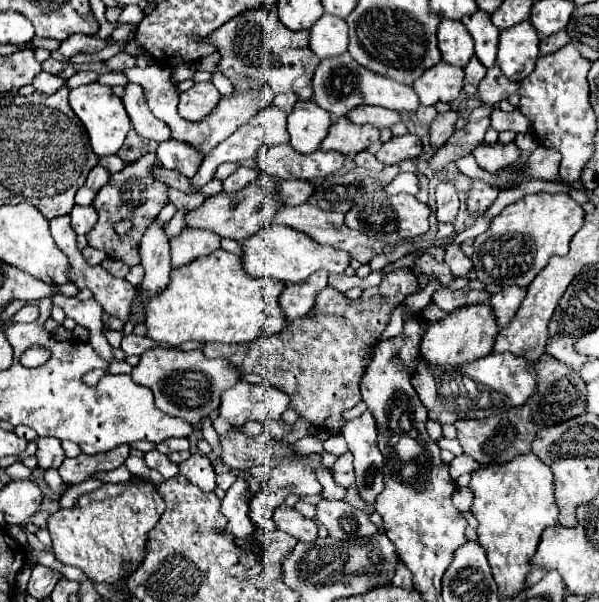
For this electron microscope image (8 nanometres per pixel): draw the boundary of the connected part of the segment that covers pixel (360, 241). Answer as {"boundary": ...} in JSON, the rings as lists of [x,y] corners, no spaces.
{"boundary":[[[312,203],[298,205],[298,207],[284,207],[284,209],[280,209],[280,211],[272,217],[270,223],[288,225],[288,227],[298,229],[298,231],[302,231],[302,233],[308,233],[308,237],[312,237],[314,241],[318,241],[318,243],[322,243],[322,245],[332,245],[332,247],[336,247],[336,249],[344,249],[344,251],[348,251],[354,259],[358,259],[360,263],[368,263],[368,259],[378,253],[378,249],[372,245],[372,241],[370,241],[364,233],[354,231],[354,229],[350,229],[350,227],[346,226],[344,223],[344,214],[334,211],[322,211],[322,209],[318,209],[316,205],[312,205]]]}

